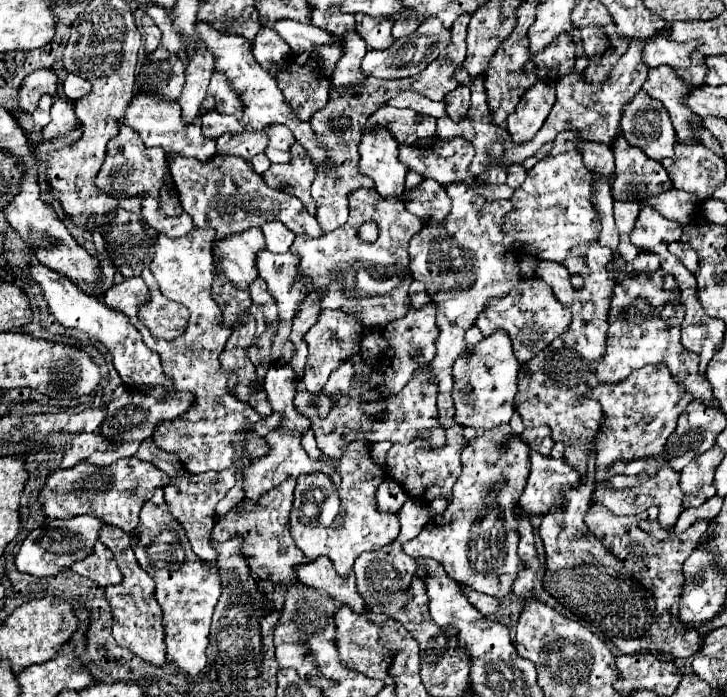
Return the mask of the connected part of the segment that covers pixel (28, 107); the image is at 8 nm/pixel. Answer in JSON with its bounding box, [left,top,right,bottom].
[19,69,59,113]

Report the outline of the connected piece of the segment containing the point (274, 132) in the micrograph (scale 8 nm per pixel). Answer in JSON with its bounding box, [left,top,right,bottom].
[265,125,295,163]

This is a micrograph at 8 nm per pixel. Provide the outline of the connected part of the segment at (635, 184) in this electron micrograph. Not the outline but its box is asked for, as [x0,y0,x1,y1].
[613,135,673,197]

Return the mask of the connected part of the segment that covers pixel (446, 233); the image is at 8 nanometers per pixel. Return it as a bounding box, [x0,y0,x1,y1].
[409,183,521,429]

